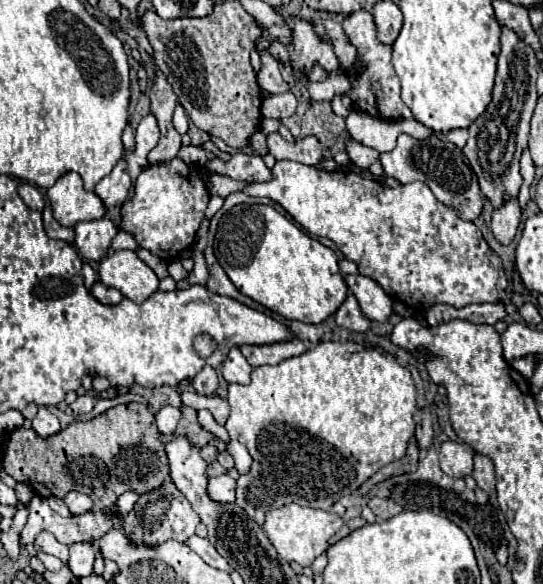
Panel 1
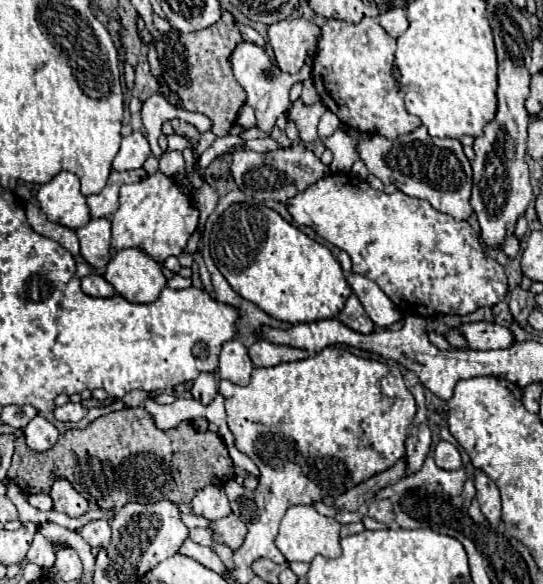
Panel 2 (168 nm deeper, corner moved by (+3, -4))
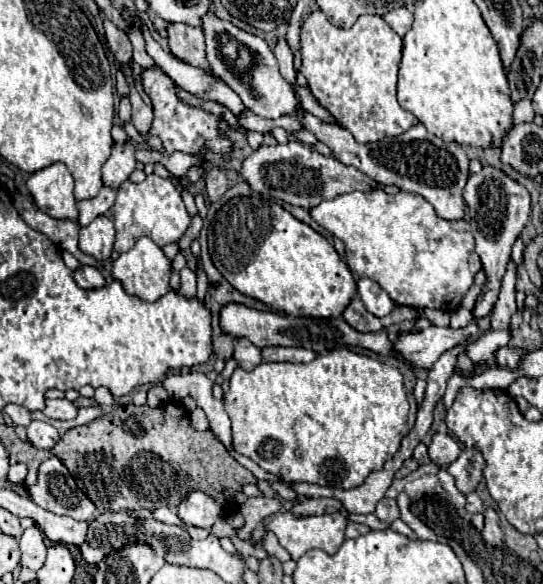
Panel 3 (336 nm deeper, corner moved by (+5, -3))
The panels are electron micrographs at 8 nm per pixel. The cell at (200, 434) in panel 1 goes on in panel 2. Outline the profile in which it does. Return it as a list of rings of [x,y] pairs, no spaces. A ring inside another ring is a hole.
[[[123,408],[119,412],[109,412],[97,420],[93,420],[85,430],[67,430],[59,436],[57,444],[45,452],[33,452],[27,444],[25,438],[19,436],[15,440],[15,454],[13,462],[9,466],[7,476],[27,494],[37,494],[37,492],[51,492],[51,484],[57,478],[69,480],[73,488],[77,488],[77,468],[81,474],[81,480],[85,482],[85,490],[89,496],[91,504],[97,504],[99,508],[123,508],[123,506],[111,506],[111,498],[125,498],[127,502],[139,502],[139,504],[151,504],[159,500],[169,500],[175,504],[191,502],[197,490],[209,486],[209,484],[223,484],[229,476],[233,476],[233,462],[229,458],[227,464],[227,448],[221,442],[219,434],[207,432],[207,434],[197,434],[191,422],[181,422],[173,430],[157,430],[151,414],[145,408]]]

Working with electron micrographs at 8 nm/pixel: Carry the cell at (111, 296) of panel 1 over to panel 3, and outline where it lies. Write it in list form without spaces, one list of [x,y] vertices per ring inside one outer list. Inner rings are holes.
[[[81,265],[73,275],[75,275],[75,283],[81,289],[95,289],[95,287],[103,287],[107,283],[99,269],[87,267],[87,265]]]

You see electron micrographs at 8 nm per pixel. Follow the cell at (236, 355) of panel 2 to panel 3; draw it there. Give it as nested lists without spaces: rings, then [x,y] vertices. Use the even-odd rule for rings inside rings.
[[[237,339],[235,341],[235,353],[233,357],[239,361],[239,365],[245,371],[253,371],[261,361],[261,347],[255,347],[249,339]]]

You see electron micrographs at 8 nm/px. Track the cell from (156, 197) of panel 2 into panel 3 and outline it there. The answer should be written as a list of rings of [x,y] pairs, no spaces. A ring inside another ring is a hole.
[[[147,175],[143,183],[125,181],[117,191],[117,199],[111,209],[111,219],[117,229],[117,239],[115,239],[117,253],[129,251],[143,235],[151,237],[159,247],[167,243],[175,243],[191,223],[191,217],[183,205],[183,199],[173,187],[173,183],[157,175]]]

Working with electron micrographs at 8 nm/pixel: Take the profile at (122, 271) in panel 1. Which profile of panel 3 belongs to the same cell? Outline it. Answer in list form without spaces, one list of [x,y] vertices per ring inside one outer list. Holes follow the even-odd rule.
[[[141,237],[133,249],[129,249],[127,253],[121,253],[111,269],[113,279],[119,279],[129,295],[135,295],[143,301],[157,301],[165,293],[169,293],[171,291],[171,287],[169,287],[171,273],[173,273],[171,261],[165,257],[161,247],[157,247],[149,237]]]

